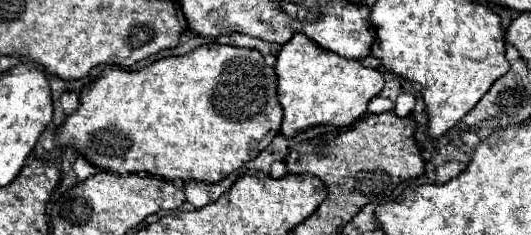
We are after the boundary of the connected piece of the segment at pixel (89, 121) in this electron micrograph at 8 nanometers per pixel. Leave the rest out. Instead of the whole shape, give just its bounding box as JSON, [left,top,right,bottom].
[58,44,282,182]

